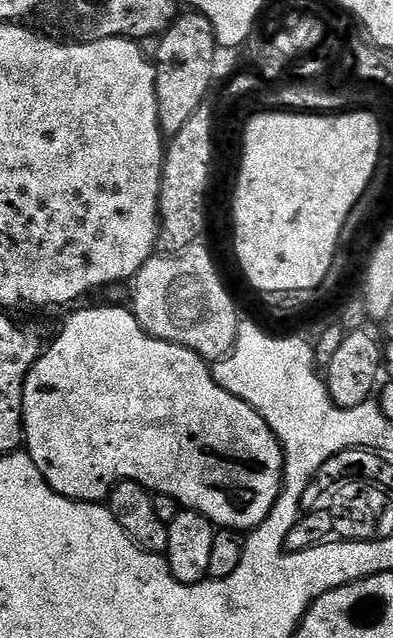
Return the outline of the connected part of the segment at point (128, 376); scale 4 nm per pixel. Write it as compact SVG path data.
M104 305L101 309L80 309L64 325L64 330L56 337L56 342L49 344L41 352L28 373L24 384L24 445L26 451L34 459L38 471L46 479L46 483L56 493L75 501L103 502L112 491L112 486L121 481L137 481L144 489L153 494L169 496L177 501L185 510L201 513L211 521L213 526L224 531L251 531L257 529L268 517L274 503L280 498L284 484L284 451L280 440L273 435L271 427L262 419L262 415L254 407L250 407L242 399L230 395L212 378L209 362L181 345L163 341L144 332L131 308L119 309L116 305Z

